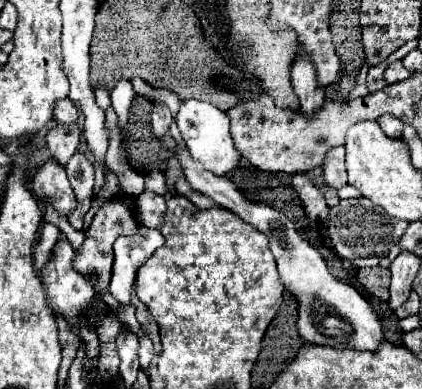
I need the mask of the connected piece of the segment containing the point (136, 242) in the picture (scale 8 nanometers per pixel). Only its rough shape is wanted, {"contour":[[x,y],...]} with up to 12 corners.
{"contour":[[155,229],[115,241],[109,293],[131,305],[137,269],[165,243]]}

